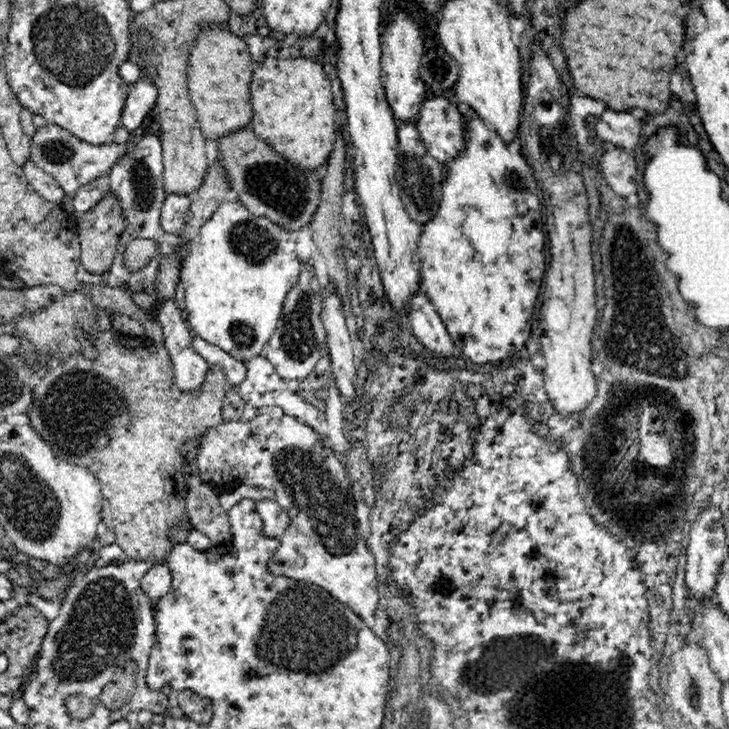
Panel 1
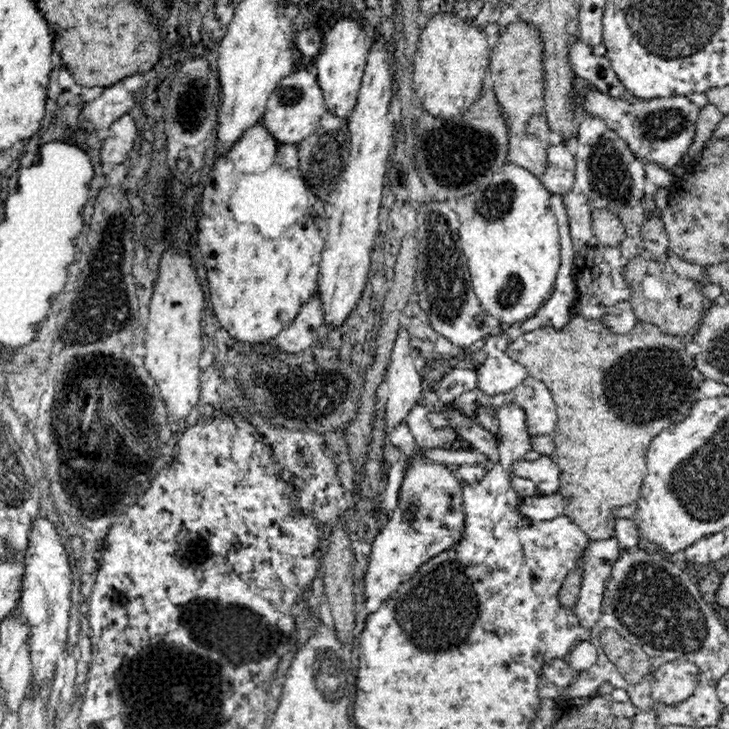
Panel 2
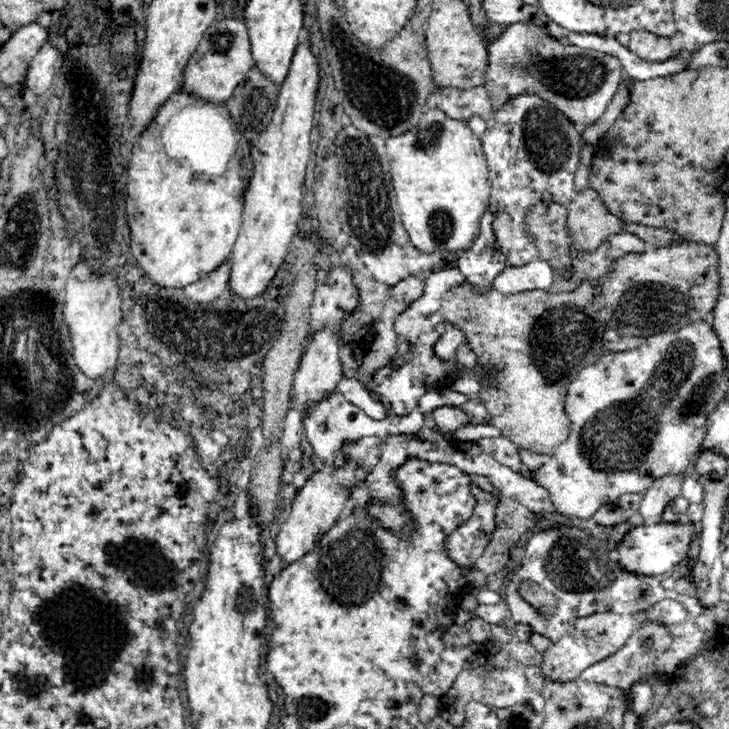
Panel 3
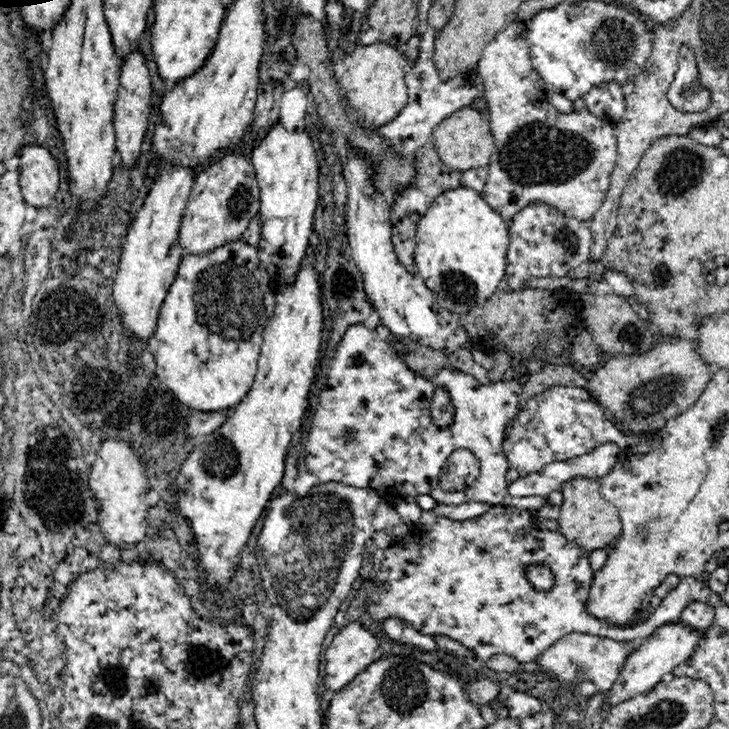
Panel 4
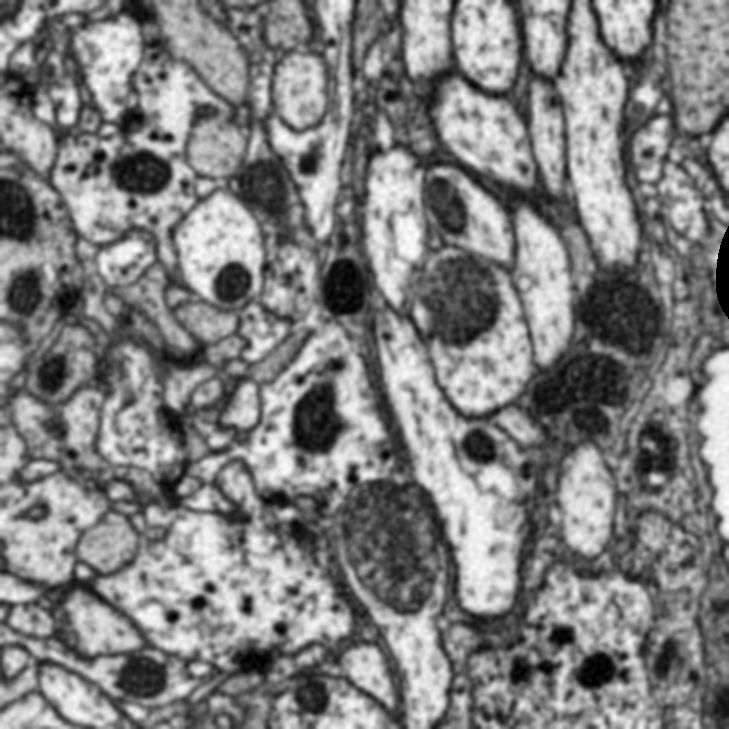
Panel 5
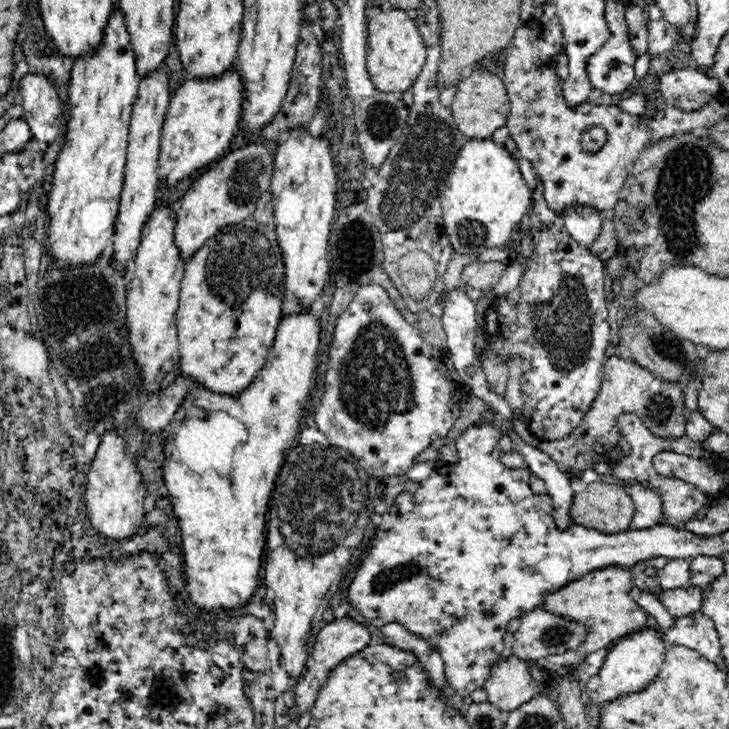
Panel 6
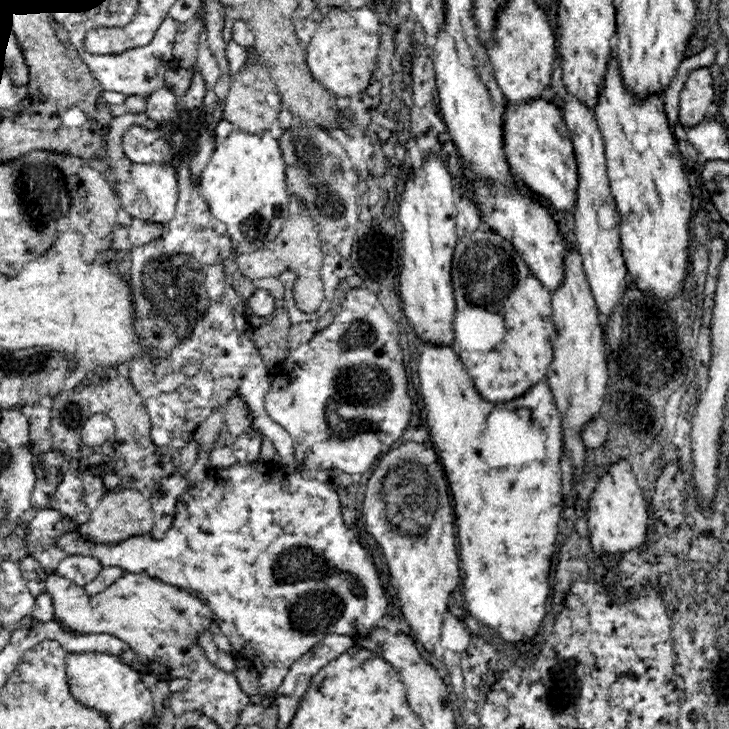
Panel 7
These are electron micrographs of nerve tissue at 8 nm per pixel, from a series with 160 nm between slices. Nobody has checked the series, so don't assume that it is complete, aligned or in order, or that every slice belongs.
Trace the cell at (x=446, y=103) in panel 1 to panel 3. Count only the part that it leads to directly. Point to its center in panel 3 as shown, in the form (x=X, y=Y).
(x=224, y=56)

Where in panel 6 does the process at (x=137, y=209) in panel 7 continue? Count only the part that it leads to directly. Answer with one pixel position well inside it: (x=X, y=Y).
(x=548, y=134)

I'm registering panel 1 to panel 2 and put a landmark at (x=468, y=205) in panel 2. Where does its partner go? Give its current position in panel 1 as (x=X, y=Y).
(x=279, y=236)

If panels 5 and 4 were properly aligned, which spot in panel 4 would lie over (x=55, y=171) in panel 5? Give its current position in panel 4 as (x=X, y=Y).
(x=622, y=149)

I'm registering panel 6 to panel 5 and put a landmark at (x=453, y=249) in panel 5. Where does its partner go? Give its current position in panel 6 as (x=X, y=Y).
(x=249, y=212)

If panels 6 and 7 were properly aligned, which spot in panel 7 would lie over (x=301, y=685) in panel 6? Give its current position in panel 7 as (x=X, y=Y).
(x=427, y=685)

